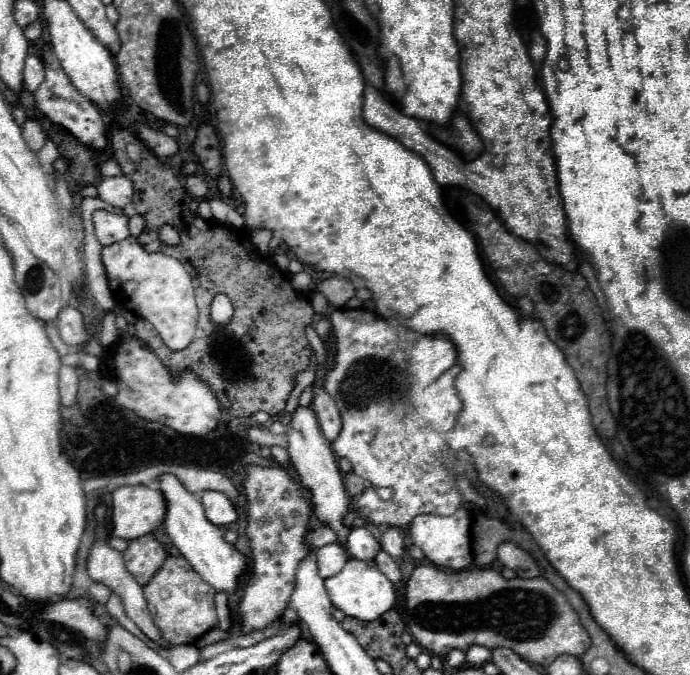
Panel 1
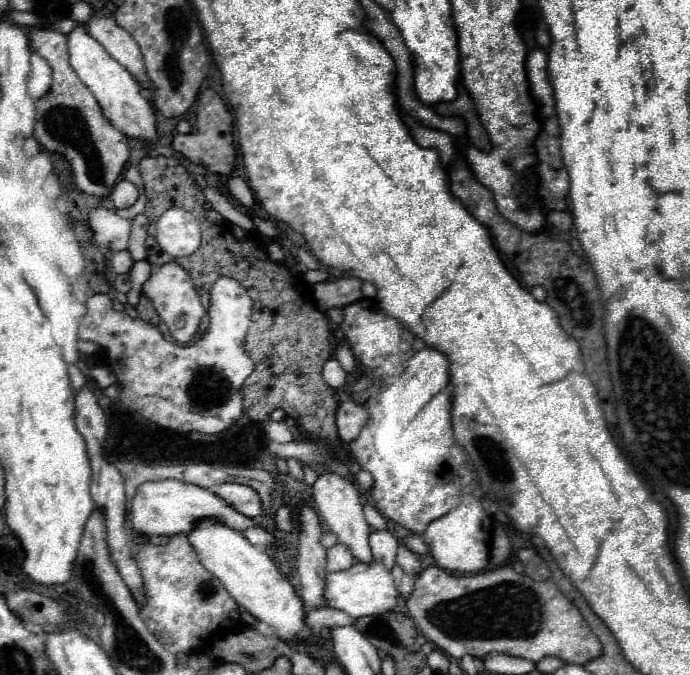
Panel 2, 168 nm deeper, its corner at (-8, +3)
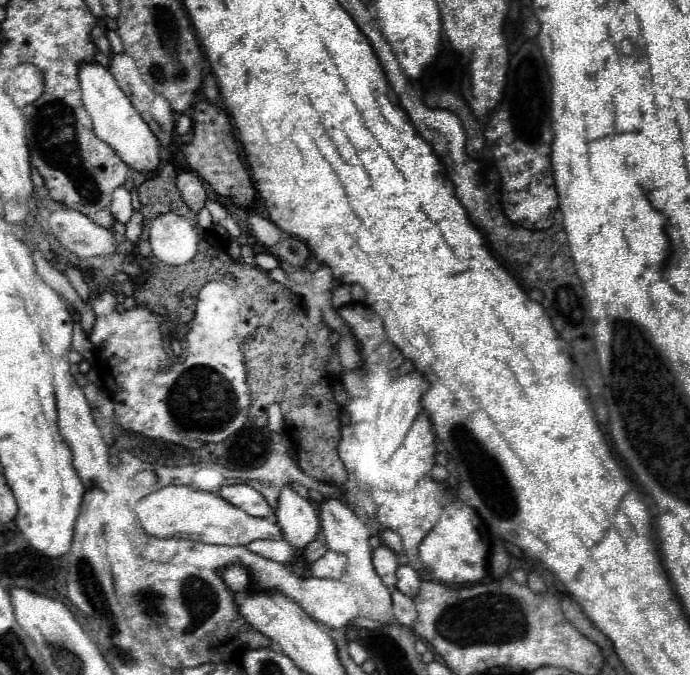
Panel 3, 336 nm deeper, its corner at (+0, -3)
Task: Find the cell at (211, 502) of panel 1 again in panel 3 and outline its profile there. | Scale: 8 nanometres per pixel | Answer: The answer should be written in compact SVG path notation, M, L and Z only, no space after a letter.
M236 484L236 486L224 486L218 492L224 500L228 500L230 504L242 508L244 512L248 512L250 516L260 516L260 518L268 518L274 510L270 508L270 504L266 502L266 498L254 490L248 484Z

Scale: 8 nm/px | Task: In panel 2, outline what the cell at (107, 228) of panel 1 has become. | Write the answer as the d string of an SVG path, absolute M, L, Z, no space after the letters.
M106 208L90 210L90 226L94 232L94 244L108 248L110 252L128 250L128 238L132 222L120 218L116 212Z

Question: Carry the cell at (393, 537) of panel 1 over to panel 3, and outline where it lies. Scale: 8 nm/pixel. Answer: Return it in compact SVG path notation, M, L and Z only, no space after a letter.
M398 566L398 572L396 572L396 576L398 576L398 584L396 584L396 588L400 590L400 592L404 592L406 596L416 596L416 592L418 592L418 588L420 588L420 578L418 578L418 574L416 574L416 570L412 570L410 566Z

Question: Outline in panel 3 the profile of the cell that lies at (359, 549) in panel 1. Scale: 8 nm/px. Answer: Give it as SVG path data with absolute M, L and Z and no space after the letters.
M378 546L372 554L374 568L382 582L390 588L396 590L396 568L398 568L398 556L388 548L388 546Z

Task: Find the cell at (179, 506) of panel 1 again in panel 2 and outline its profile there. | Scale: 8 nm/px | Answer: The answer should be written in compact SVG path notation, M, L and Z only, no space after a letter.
M202 518L196 522L196 526L188 532L188 542L192 544L200 564L224 584L240 608L272 626L282 640L306 640L310 636L310 630L302 622L306 614L302 600L264 550L252 546L238 530L232 530L218 518Z

